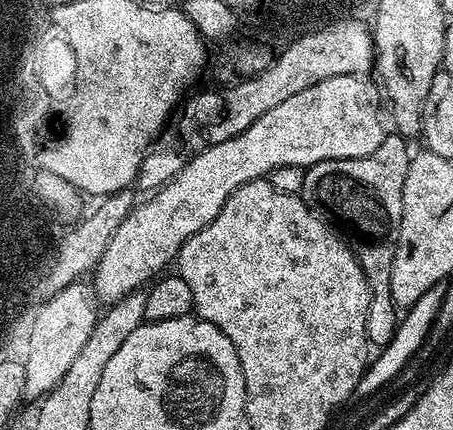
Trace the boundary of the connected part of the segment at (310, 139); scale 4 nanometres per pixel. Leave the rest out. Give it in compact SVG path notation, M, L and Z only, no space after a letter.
M356 74L324 79L323 82L292 95L284 103L268 110L240 135L224 143L207 144L203 153L196 154L194 158L191 156L186 166L169 183L153 190L147 196L150 197L147 201L139 200L124 219L124 223L116 227L116 233L112 235L108 247L104 247L104 255L92 270L92 278L94 277L92 288L97 300L113 303L153 282L165 270L162 268L177 258L184 242L192 235L196 235L196 231L212 223L212 219L220 215L220 207L224 207L227 199L240 187L244 187L244 183L269 178L270 172L280 167L293 165L309 167L321 161L356 159L372 155L372 151L380 147L384 130L382 117L378 114L380 89L373 80L371 81L365 76Z

